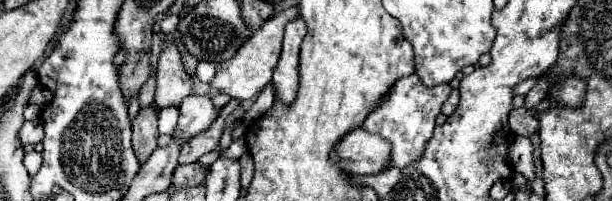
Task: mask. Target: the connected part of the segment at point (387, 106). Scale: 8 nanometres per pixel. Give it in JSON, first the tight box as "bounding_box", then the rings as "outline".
{"bounding_box":[363,73,451,169],"outline":[[[413,73],[411,77],[403,77],[401,81],[397,81],[389,97],[371,113],[371,117],[367,117],[363,129],[369,133],[379,133],[393,145],[391,167],[403,169],[403,165],[409,165],[411,161],[419,159],[427,141],[433,135],[435,119],[441,113],[441,105],[449,97],[449,93],[451,93],[451,85],[437,85],[435,89],[427,89]]]}

